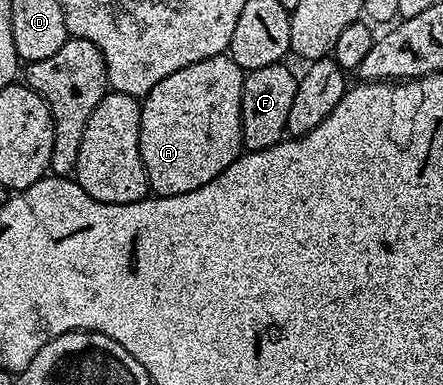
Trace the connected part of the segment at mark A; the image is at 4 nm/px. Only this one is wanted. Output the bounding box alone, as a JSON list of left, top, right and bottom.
[140,54,245,196]

